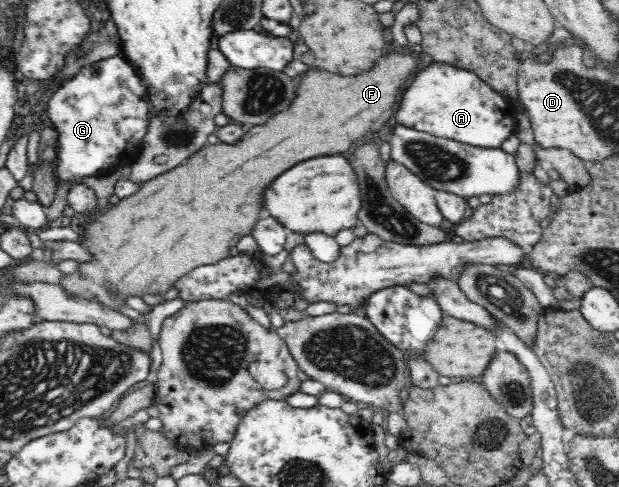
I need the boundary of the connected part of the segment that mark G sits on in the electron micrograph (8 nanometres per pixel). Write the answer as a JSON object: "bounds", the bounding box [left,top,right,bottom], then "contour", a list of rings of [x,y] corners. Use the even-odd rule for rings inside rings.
{"bounds":[48,55,150,186],"contour":[[[124,55],[109,57],[83,67],[72,79],[60,85],[48,101],[48,115],[59,133],[56,171],[58,186],[64,181],[96,176],[103,169],[126,167],[128,153],[142,143],[147,132],[150,111],[148,88]]]}

